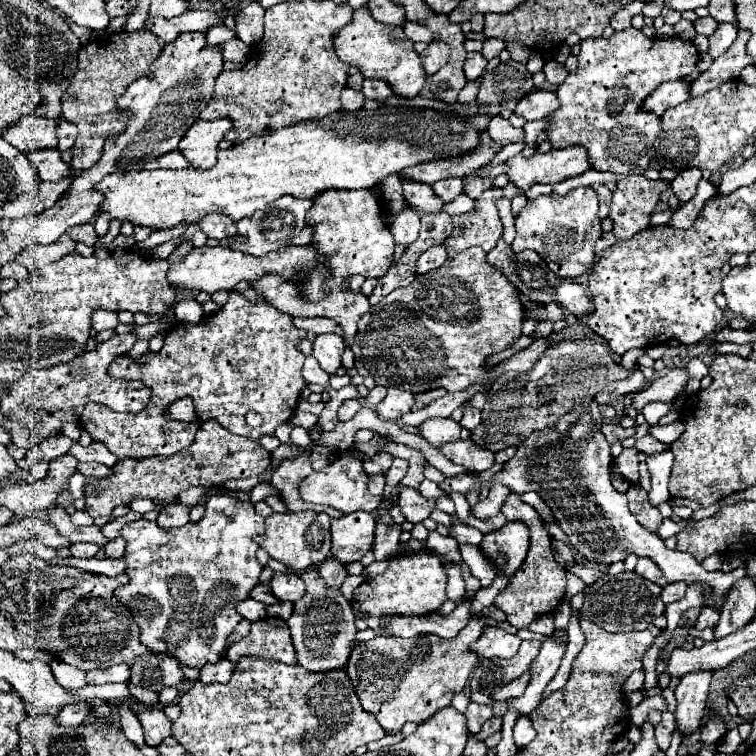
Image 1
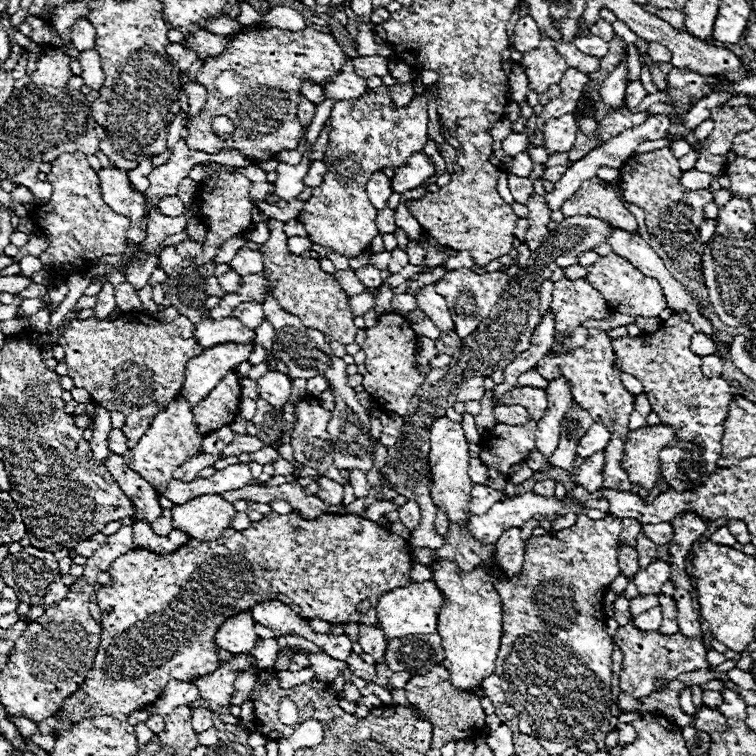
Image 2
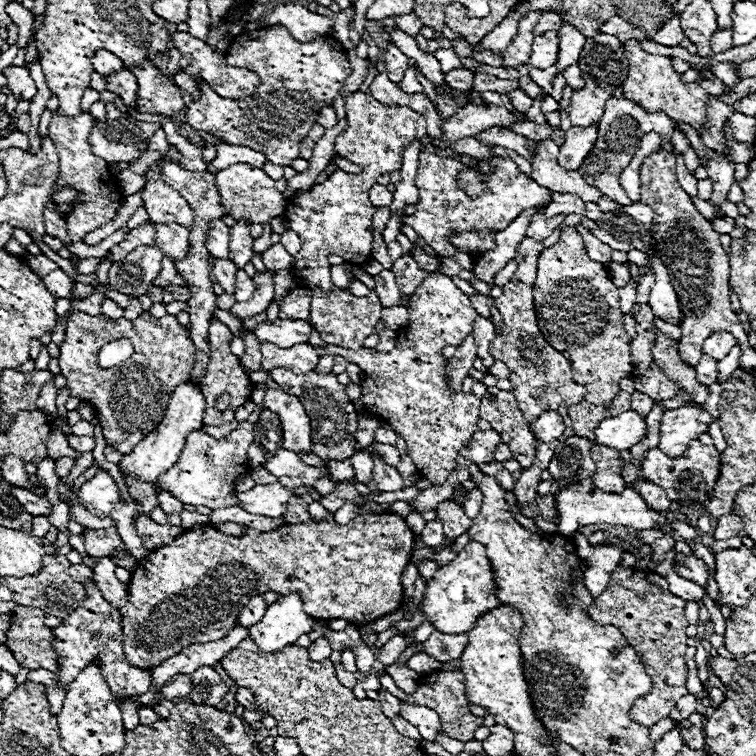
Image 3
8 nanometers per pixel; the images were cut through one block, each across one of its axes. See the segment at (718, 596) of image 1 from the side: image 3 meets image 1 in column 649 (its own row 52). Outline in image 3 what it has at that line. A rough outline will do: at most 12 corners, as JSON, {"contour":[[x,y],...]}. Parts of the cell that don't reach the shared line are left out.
{"contour":[[558,34],[534,36],[530,68],[548,68],[558,58]]}

